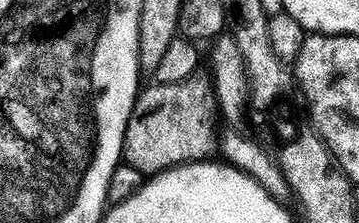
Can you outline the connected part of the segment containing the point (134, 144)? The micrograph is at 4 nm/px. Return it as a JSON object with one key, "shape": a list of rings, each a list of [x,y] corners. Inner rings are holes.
{"shape":[[[202,76],[189,78],[175,86],[153,84],[141,91],[126,129],[125,165],[143,176],[157,176],[176,166],[205,162],[216,150],[216,134],[210,124],[212,86]]]}

